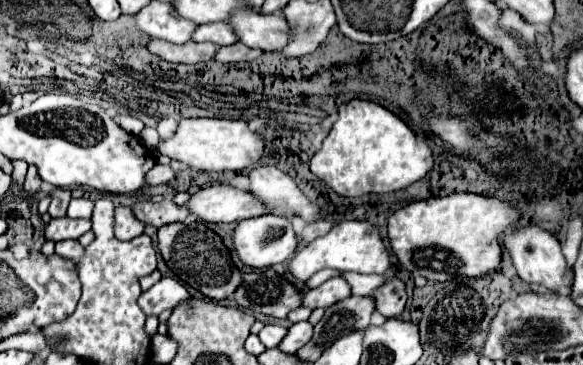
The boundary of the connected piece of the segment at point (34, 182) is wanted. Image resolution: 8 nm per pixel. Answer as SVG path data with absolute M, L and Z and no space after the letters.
M29 166L29 172L27 172L27 178L25 178L25 184L23 184L23 188L25 188L25 192L27 194L37 194L39 192L39 186L41 186L41 178L39 178L39 174L37 174L37 168L35 166Z

